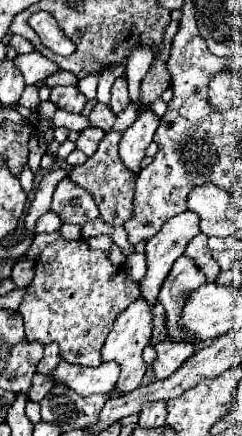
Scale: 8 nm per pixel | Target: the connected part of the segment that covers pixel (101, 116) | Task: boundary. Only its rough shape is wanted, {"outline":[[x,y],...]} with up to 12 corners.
{"outline":[[97,103],[89,113],[91,125],[107,133],[115,123],[115,113]]}

